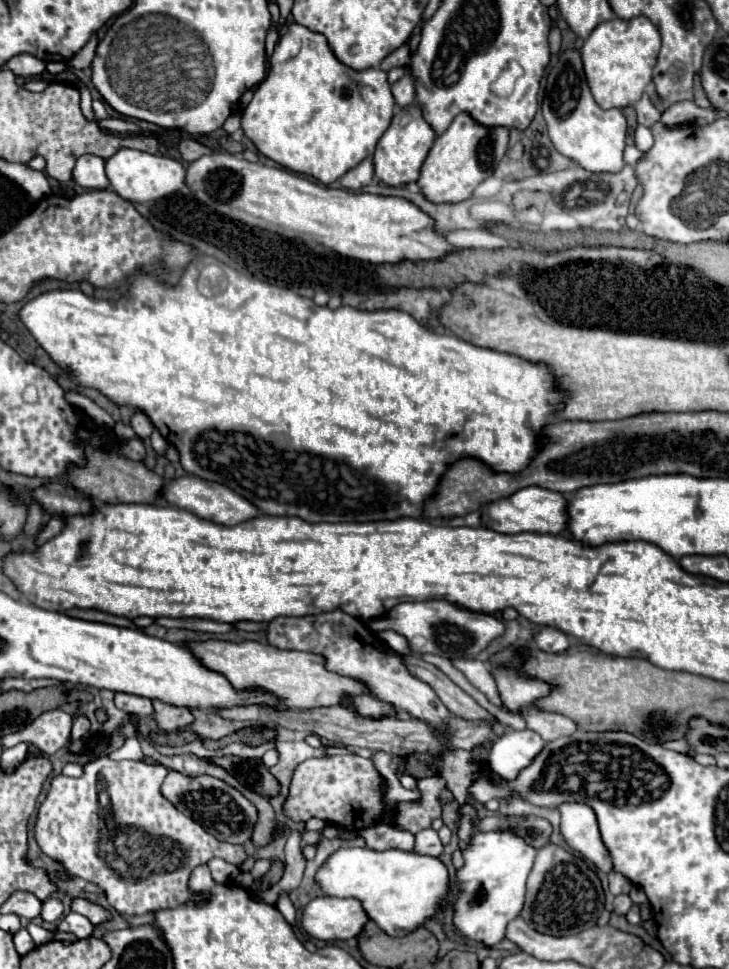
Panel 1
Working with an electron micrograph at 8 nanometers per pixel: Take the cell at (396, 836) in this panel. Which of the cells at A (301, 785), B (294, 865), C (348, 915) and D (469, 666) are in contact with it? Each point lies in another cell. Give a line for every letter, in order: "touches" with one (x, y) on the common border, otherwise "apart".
A: touches (367, 825)
B: apart
C: apart
D: apart

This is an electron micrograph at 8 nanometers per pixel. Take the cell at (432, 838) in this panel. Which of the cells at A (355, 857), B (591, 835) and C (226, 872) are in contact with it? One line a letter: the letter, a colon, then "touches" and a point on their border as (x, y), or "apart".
A: touches (424, 854)
B: apart
C: apart

